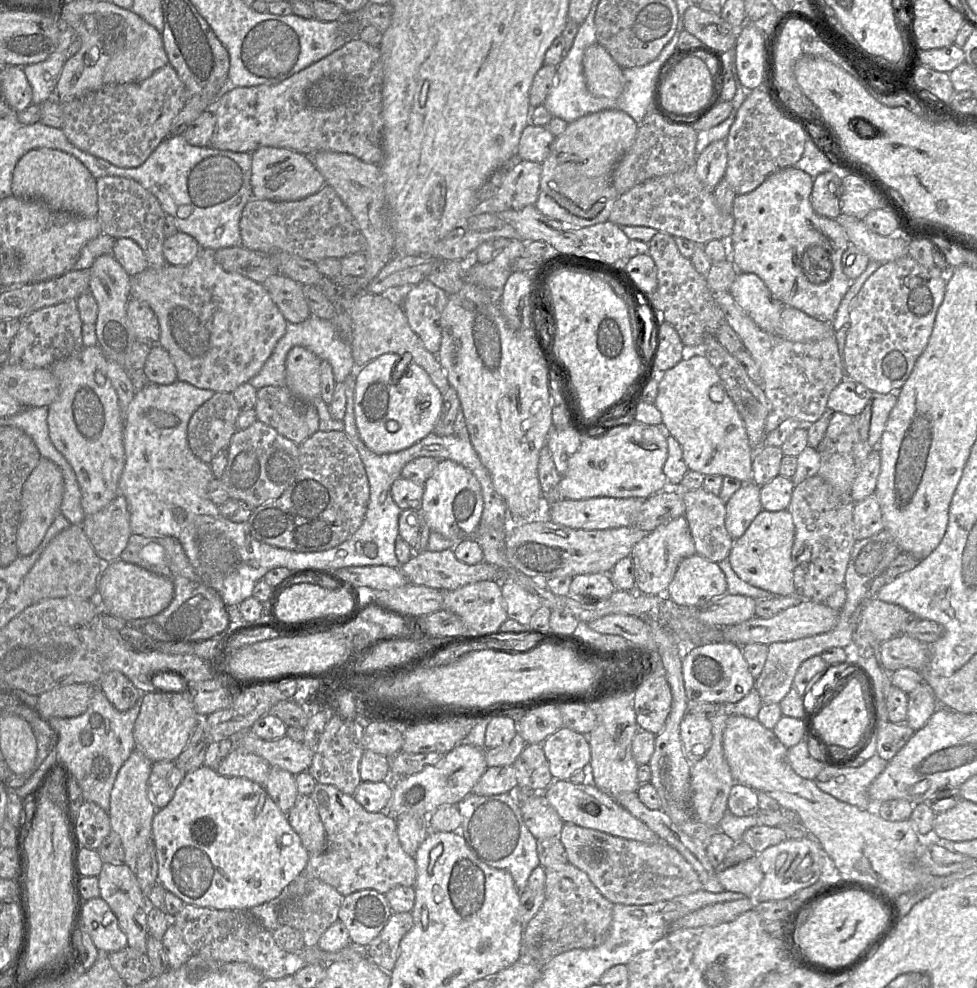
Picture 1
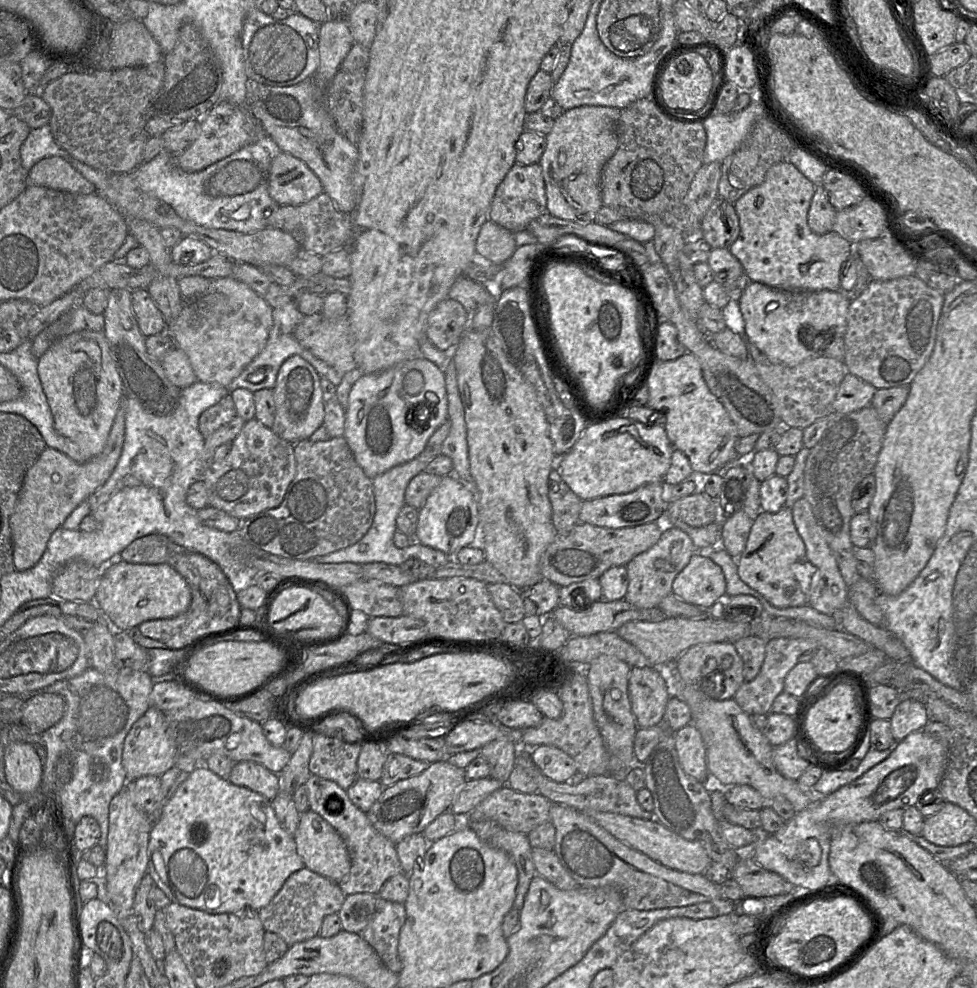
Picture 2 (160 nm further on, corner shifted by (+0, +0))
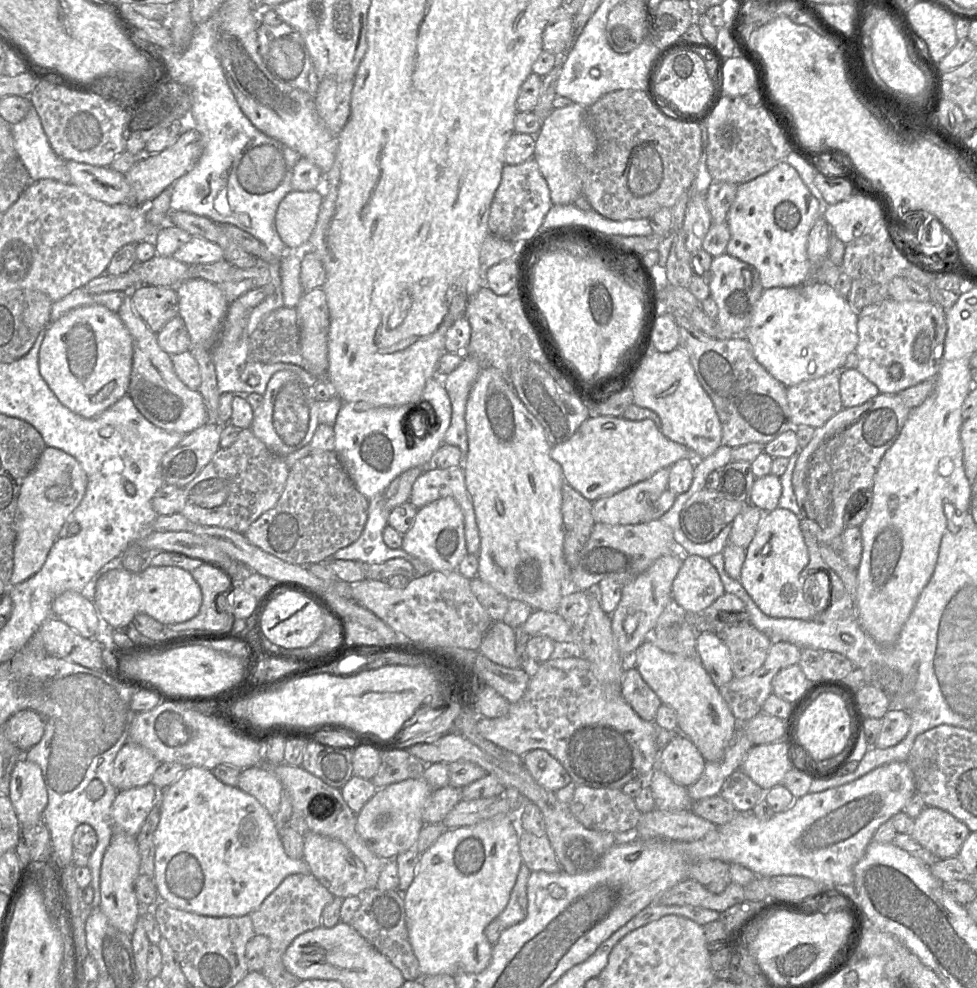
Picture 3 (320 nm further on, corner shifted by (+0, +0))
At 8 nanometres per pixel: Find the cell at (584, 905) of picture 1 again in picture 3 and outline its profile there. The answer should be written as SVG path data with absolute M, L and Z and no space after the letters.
M519 832L519 851L523 863L531 872L544 871L556 873L562 871L547 836Z

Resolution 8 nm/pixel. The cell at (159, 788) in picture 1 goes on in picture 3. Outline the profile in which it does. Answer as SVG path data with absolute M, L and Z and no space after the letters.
M150 782L144 786L118 791L111 809L114 832L116 829L137 837L155 805L157 790L159 789Z

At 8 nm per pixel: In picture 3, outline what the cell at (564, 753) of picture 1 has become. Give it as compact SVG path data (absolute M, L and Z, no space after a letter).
M545 750L526 753L522 757L522 765L540 786L551 792L555 793L572 782L560 762Z

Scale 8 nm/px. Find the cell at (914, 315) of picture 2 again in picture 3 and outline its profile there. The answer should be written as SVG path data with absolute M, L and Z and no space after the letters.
M887 298L879 304L865 307L857 313L859 341L857 370L875 384L882 394L898 394L925 380L935 379L940 369L947 332L945 310L932 301L896 301Z

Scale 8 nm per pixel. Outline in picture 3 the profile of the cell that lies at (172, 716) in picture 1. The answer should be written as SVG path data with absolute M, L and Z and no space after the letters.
M128 741L117 753L111 782L118 791L151 782L160 762L141 745Z

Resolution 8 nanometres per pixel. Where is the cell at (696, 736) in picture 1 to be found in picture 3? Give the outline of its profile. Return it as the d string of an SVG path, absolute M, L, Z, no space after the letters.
M679 733L660 750L658 767L676 784L689 787L701 777L706 761L695 744Z

